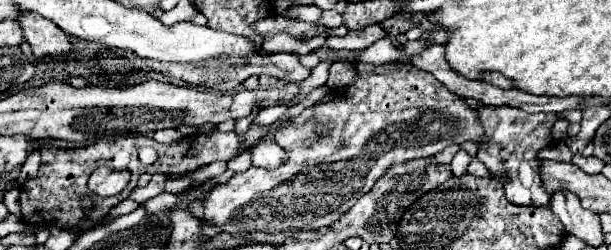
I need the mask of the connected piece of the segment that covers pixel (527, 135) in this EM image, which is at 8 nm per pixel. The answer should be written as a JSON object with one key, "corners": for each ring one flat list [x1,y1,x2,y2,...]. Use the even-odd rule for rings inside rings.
{"corners":[[481,106,481,124,485,128,487,142,479,144,477,158,487,166,491,176,505,178,507,200,517,206,549,206,549,194,541,188,537,152,551,144,551,126,557,114,527,114,511,106]]}

